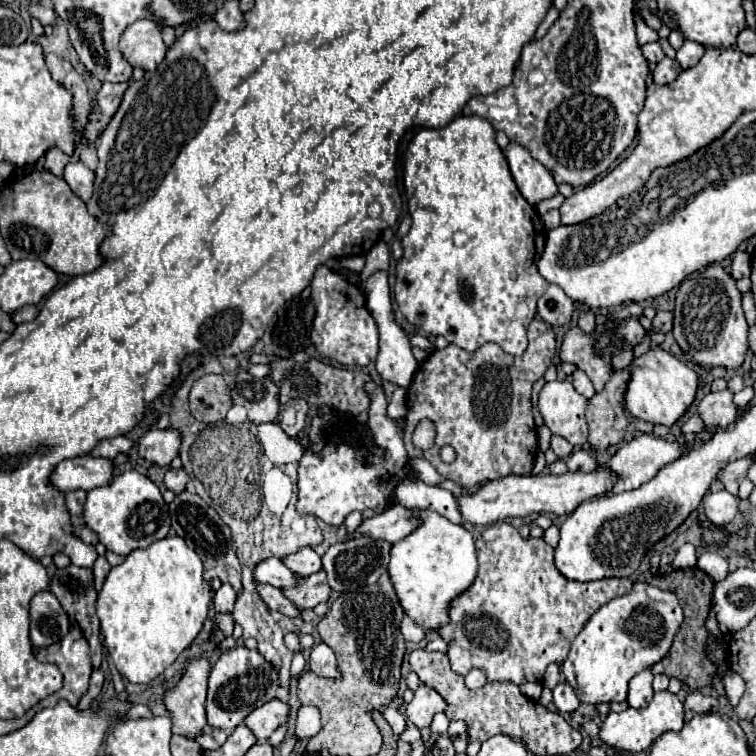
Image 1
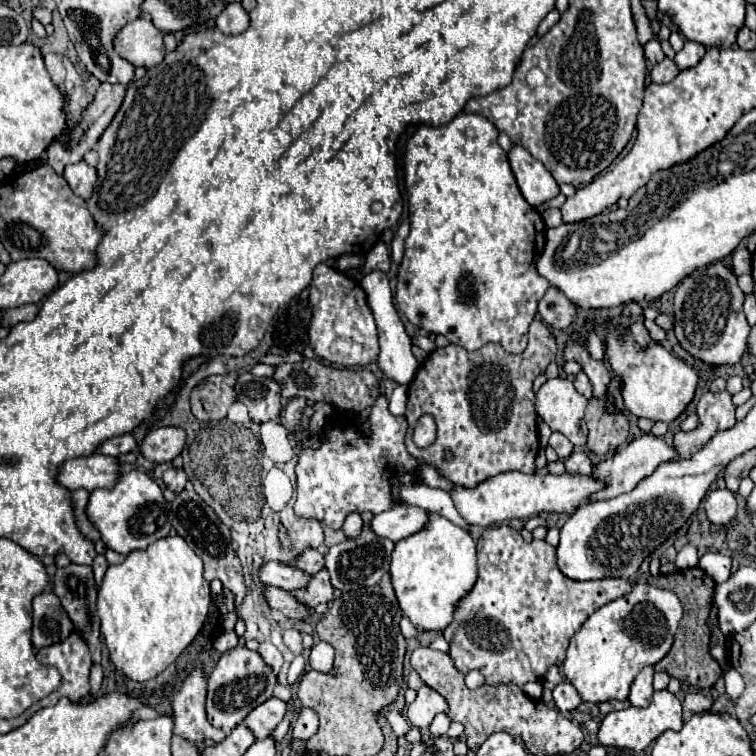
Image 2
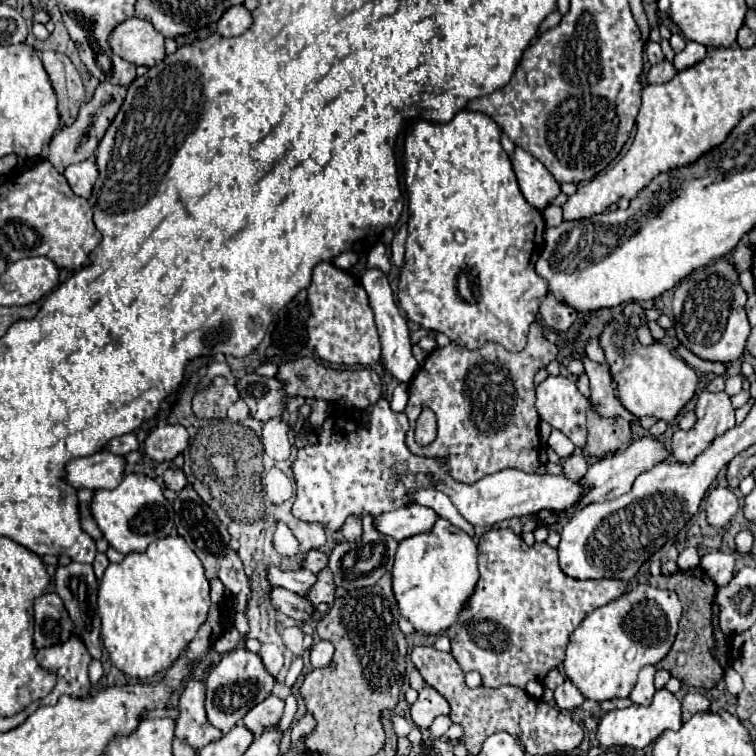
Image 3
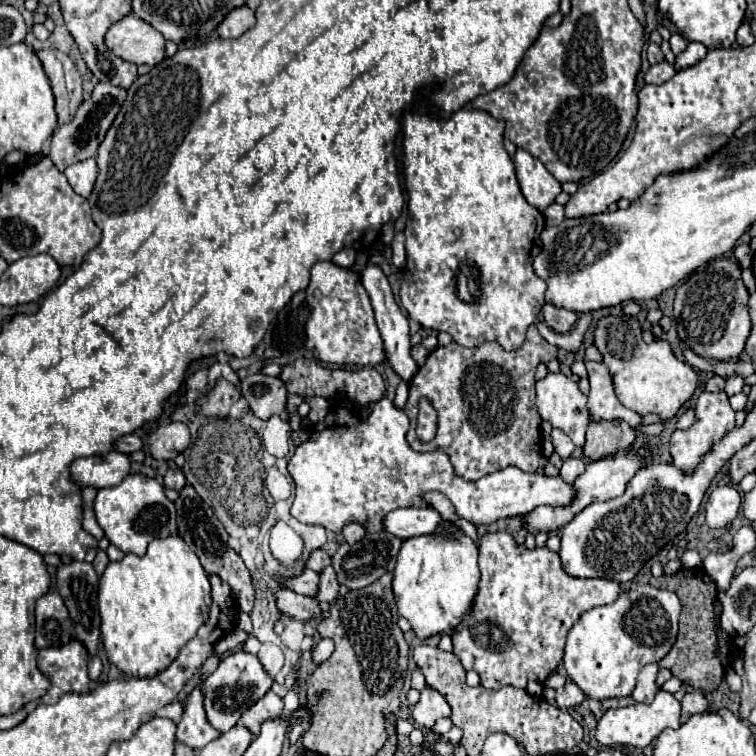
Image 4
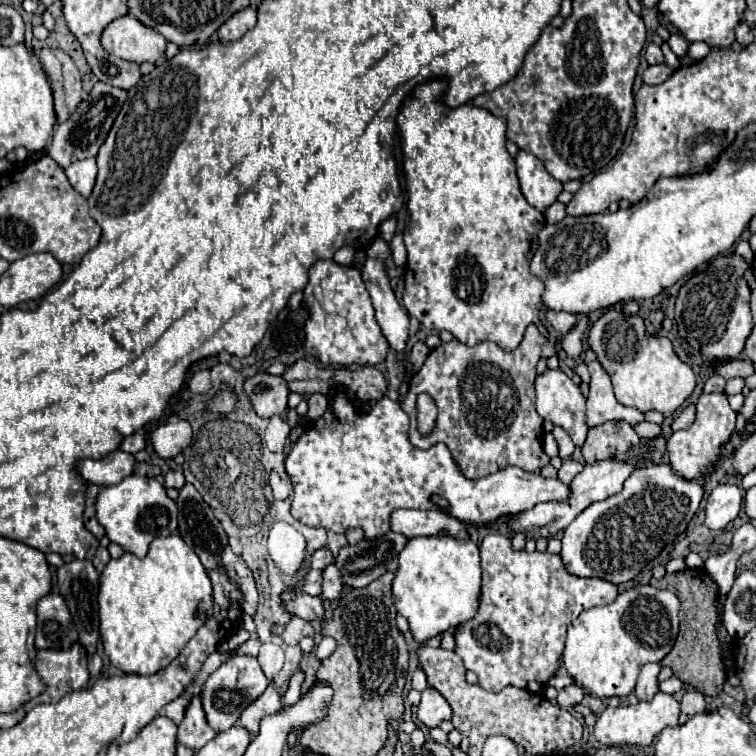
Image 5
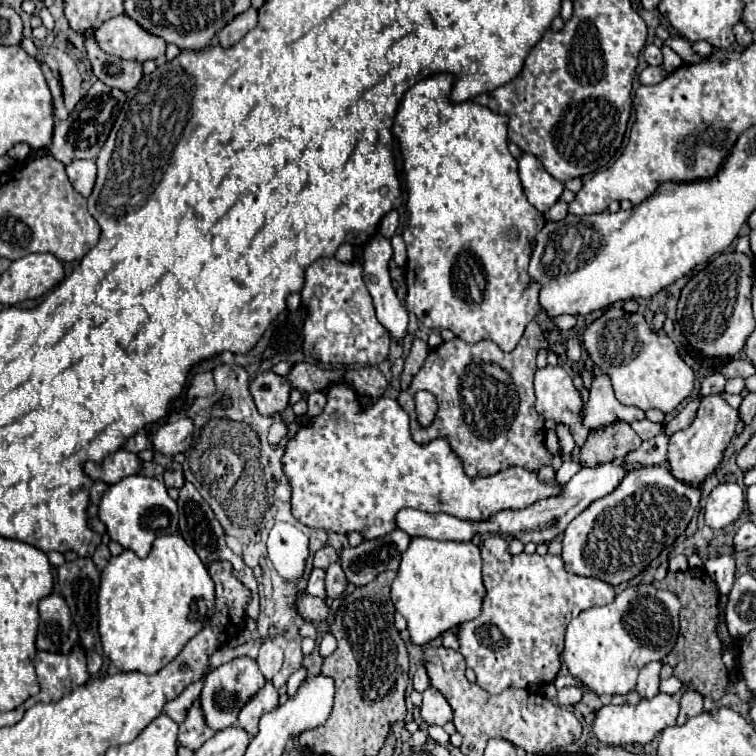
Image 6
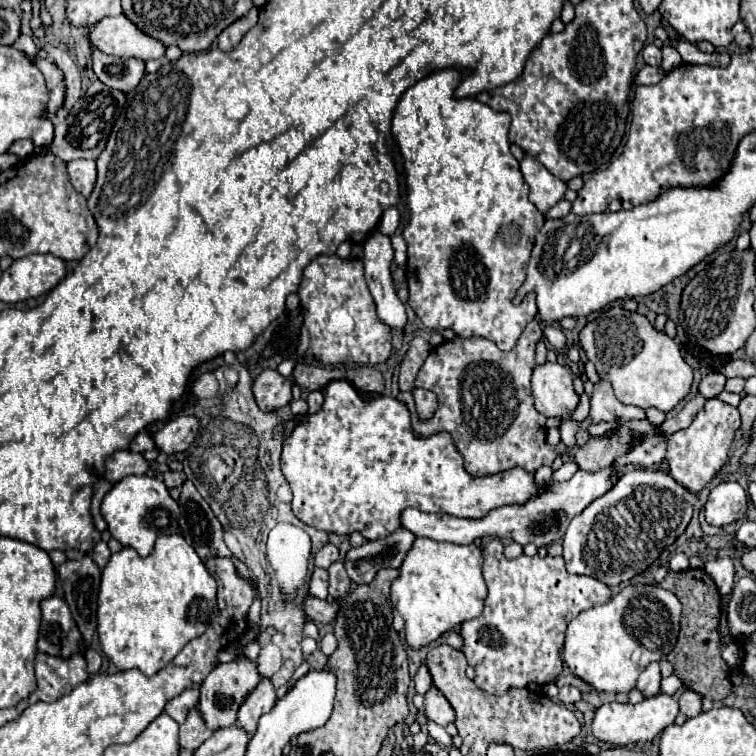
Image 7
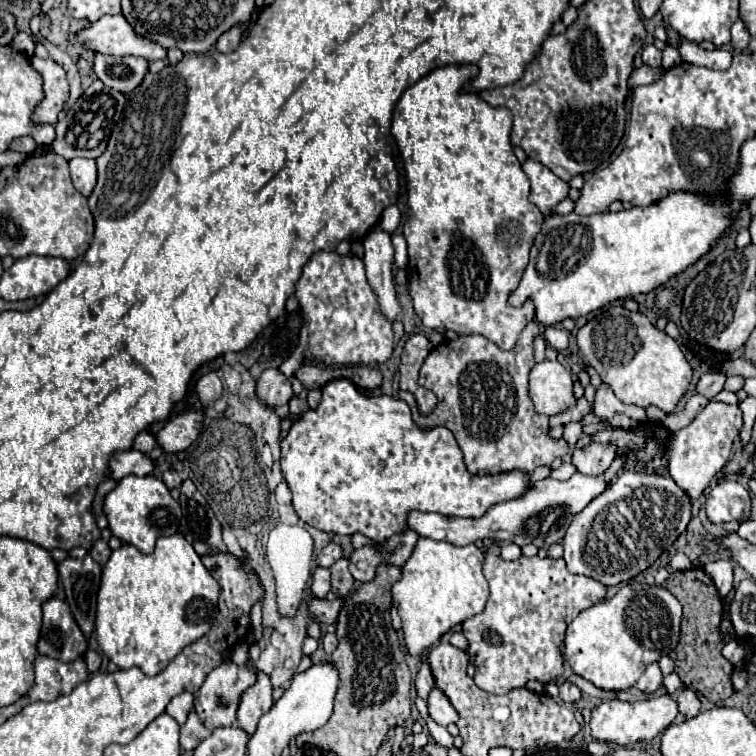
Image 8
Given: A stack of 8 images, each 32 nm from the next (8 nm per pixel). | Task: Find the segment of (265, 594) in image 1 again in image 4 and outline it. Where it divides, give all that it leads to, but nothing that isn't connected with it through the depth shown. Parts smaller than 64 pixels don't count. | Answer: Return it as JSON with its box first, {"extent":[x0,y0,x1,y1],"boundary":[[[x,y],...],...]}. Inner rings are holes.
{"extent":[276,588,322,622],"boundary":[[[280,588],[276,592],[276,606],[282,614],[298,618],[302,622],[308,622],[312,618],[318,618],[322,612],[318,608],[318,602],[310,596],[300,596],[288,588]]]}

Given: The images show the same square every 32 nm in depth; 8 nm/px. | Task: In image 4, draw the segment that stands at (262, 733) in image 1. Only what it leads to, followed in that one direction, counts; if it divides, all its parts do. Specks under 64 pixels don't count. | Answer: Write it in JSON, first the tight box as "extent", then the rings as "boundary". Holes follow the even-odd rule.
{"extent":[242,690,284,736],"boundary":[[[272,690],[268,692],[268,696],[264,696],[264,700],[258,700],[252,708],[248,708],[248,712],[244,712],[242,716],[242,724],[252,732],[252,736],[260,734],[260,726],[268,720],[276,720],[284,710],[284,702],[282,698],[278,698]]]}

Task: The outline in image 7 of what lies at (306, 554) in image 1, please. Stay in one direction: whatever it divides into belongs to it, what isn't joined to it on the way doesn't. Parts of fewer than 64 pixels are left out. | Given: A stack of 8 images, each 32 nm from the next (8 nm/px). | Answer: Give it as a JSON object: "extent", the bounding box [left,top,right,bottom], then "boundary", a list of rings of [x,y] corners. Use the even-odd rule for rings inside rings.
{"extent":[314,544,340,568],"boundary":[[[326,544],[322,550],[316,552],[314,556],[314,564],[318,568],[328,568],[332,562],[338,562],[340,560],[340,554],[338,554],[338,548],[334,544]]]}

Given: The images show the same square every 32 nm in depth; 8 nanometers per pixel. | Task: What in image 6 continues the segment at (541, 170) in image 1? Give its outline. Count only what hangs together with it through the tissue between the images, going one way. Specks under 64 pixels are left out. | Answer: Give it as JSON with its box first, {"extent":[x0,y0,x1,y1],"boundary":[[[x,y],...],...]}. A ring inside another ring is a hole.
{"extent":[518,152,564,212],"boundary":[[[522,152],[518,158],[518,174],[528,202],[540,212],[546,212],[554,202],[558,202],[564,184],[550,176],[536,156]]]}

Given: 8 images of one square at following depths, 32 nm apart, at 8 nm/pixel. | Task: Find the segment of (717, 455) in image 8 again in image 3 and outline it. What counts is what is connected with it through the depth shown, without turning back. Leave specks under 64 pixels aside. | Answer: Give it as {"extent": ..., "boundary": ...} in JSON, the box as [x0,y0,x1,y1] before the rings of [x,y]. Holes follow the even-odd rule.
{"extent":[672,392,734,462],"boundary":[[[702,392],[696,404],[698,422],[692,430],[678,430],[672,436],[672,454],[676,462],[692,462],[716,436],[730,430],[734,422],[734,408],[726,392]]]}

